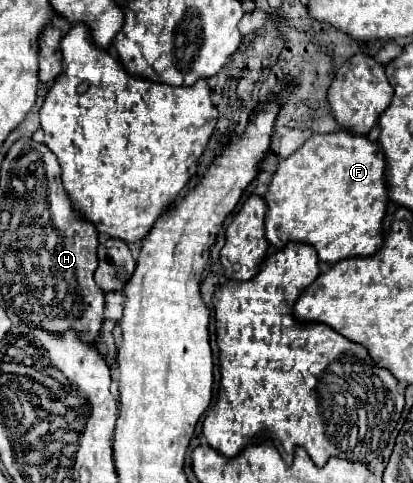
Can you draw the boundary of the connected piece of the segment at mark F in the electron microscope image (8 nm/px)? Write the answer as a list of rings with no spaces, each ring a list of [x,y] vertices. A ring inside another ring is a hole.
[[[335,131],[335,133],[325,133],[325,135],[311,135],[293,155],[289,155],[287,159],[283,159],[269,183],[267,193],[263,195],[265,205],[267,205],[267,213],[265,213],[265,237],[269,241],[269,245],[273,245],[275,249],[283,249],[289,241],[293,243],[305,243],[315,247],[319,261],[323,263],[337,263],[349,257],[369,257],[377,251],[377,247],[381,247],[381,223],[385,217],[385,209],[387,209],[387,185],[385,185],[385,155],[381,151],[381,147],[377,143],[371,143],[367,137],[365,139],[353,139],[353,135],[345,135],[345,131]]]

